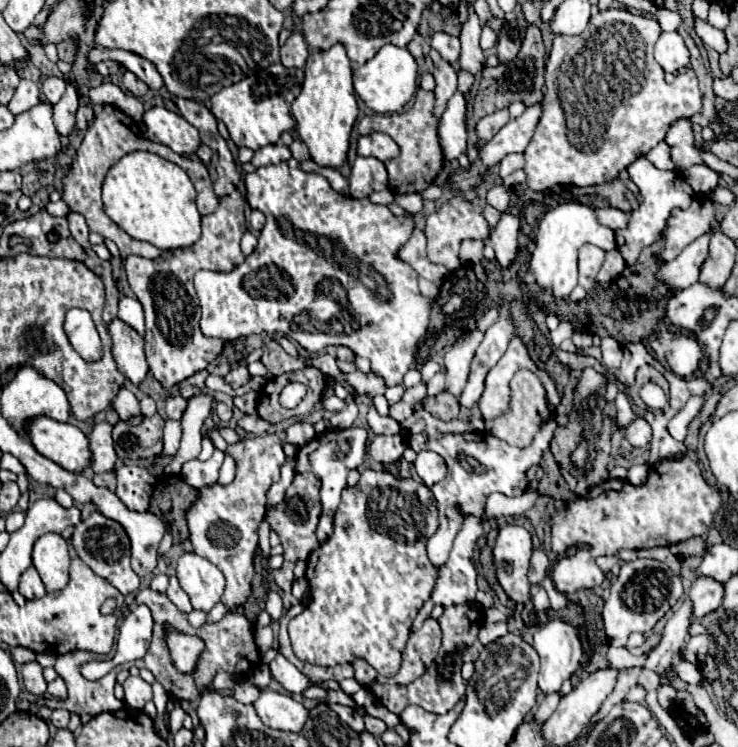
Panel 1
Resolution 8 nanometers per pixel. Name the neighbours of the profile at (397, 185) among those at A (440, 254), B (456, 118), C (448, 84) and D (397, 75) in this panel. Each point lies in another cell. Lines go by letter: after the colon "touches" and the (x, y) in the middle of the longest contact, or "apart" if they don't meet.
A: apart
B: touches (438, 140)
C: touches (433, 106)
D: touches (402, 109)

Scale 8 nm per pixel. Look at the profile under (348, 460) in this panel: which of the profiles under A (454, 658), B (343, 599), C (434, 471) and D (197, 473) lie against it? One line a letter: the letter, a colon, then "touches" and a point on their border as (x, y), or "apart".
A: apart
B: touches (340, 501)
C: apart
D: apart

